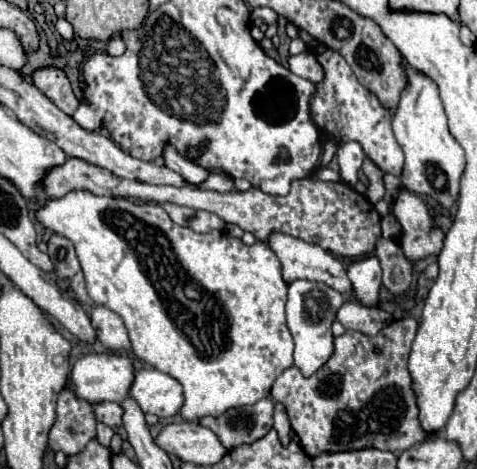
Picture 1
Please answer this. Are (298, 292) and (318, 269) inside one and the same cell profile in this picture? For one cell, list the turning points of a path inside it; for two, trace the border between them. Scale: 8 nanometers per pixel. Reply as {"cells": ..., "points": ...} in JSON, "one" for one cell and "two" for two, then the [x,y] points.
{"cells":"two","points":[[288,283],[300,279],[322,282],[323,284],[327,284],[327,286],[330,286],[331,288],[338,290],[341,294],[344,294],[346,297]]}

